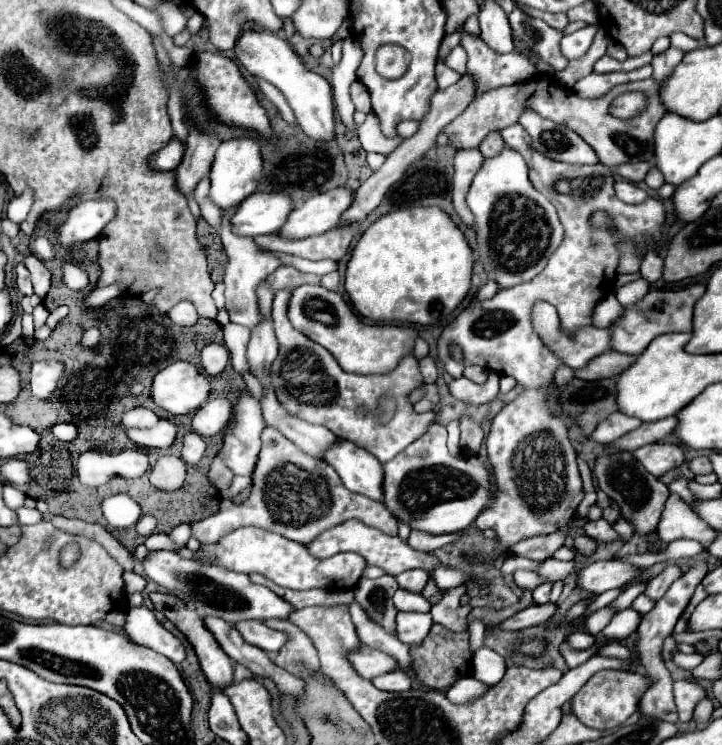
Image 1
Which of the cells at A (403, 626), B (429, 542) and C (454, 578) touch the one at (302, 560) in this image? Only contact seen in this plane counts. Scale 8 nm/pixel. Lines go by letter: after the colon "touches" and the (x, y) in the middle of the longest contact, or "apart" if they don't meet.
A: apart
B: apart
C: touches (336, 553)

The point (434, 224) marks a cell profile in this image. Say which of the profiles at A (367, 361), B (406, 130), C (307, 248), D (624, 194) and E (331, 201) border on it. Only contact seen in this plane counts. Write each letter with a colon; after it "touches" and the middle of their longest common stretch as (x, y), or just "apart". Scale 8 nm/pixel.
A: touches (375, 322)
B: apart
C: touches (352, 244)
D: apart
E: apart

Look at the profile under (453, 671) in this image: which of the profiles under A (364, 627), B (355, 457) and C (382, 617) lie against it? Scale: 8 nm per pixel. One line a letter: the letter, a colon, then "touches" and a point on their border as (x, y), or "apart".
A: touches (411, 658)
B: apart
C: apart

